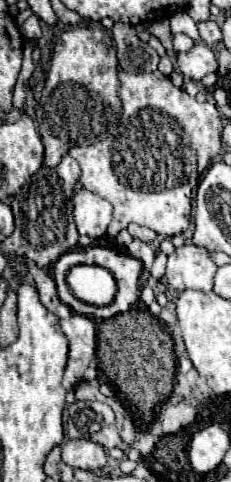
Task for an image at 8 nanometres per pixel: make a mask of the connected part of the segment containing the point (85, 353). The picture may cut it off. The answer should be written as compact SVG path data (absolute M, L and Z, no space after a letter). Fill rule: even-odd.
M74 313L70 319L60 321L60 327L69 339L68 361L62 385L67 391L72 391L76 383L83 380L87 367L96 357L96 325L90 317Z

